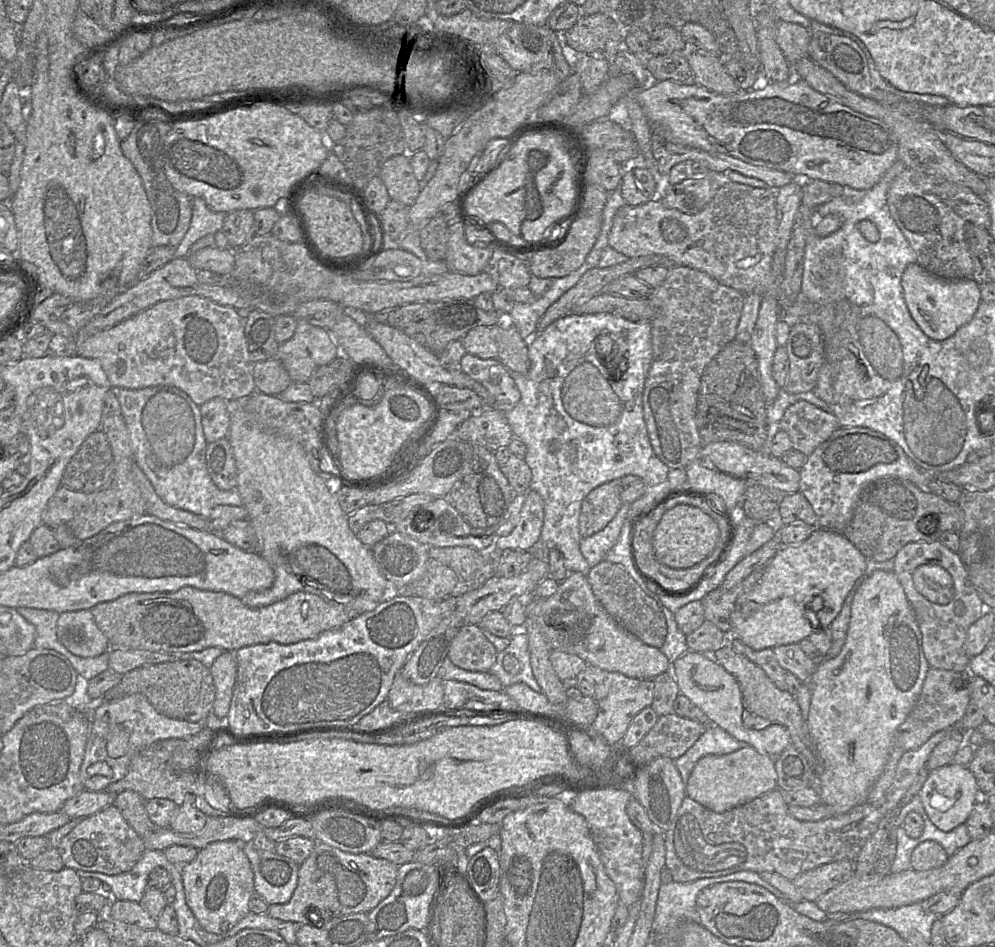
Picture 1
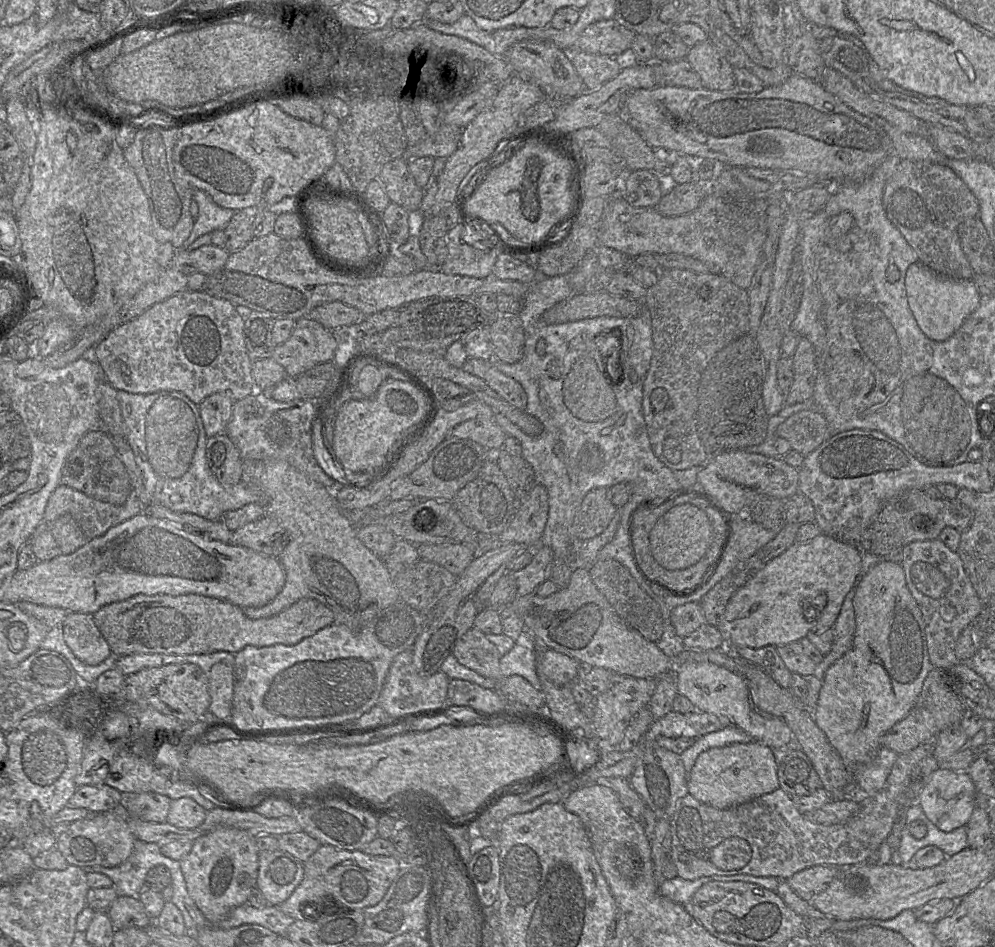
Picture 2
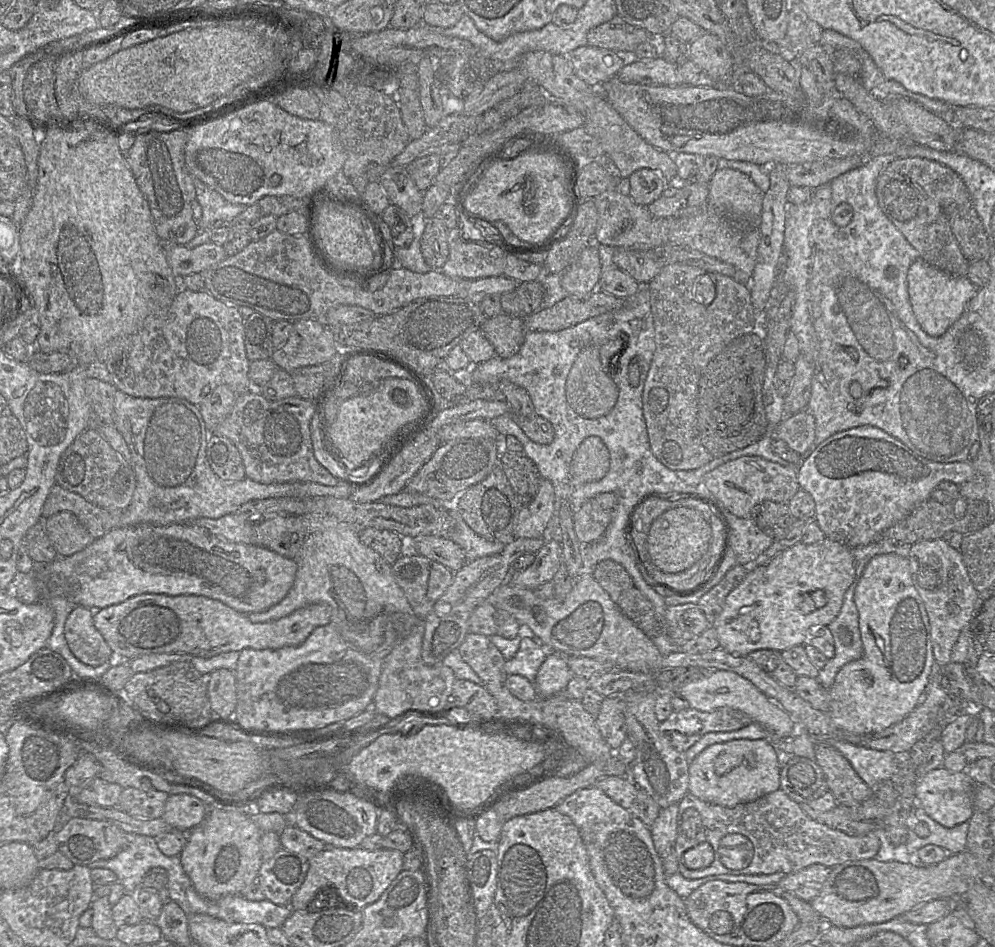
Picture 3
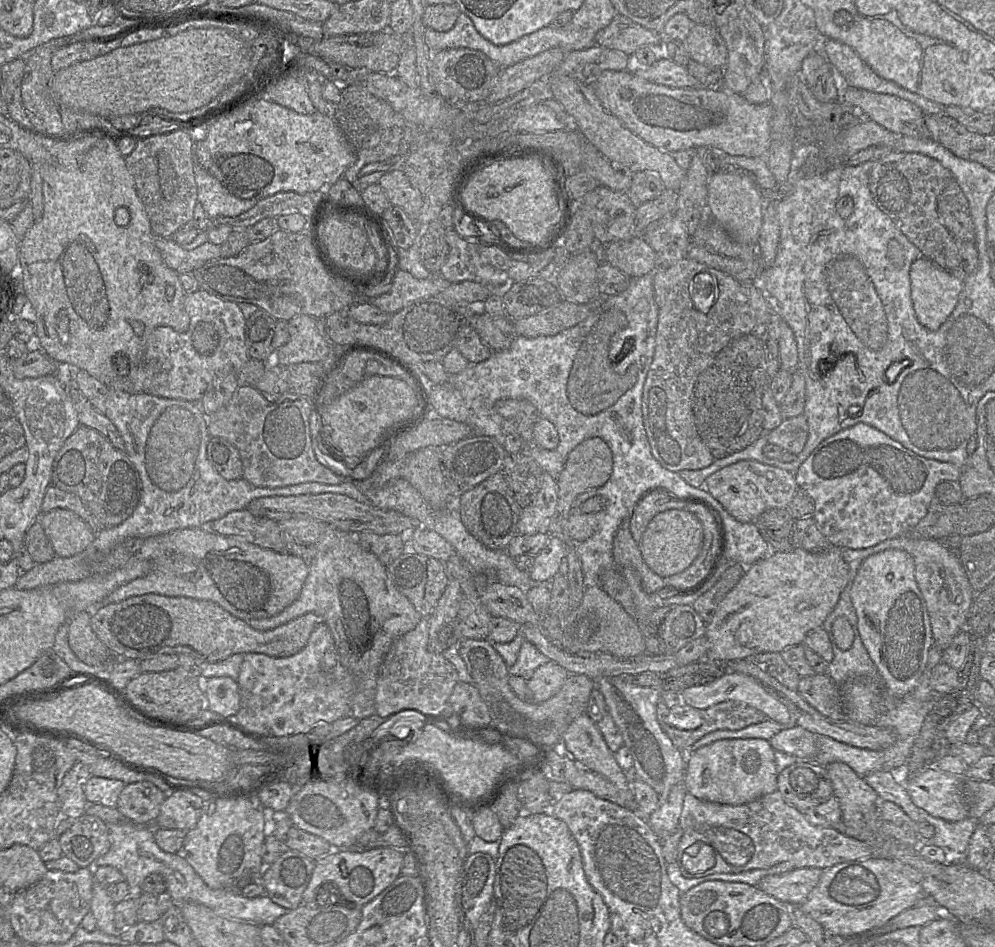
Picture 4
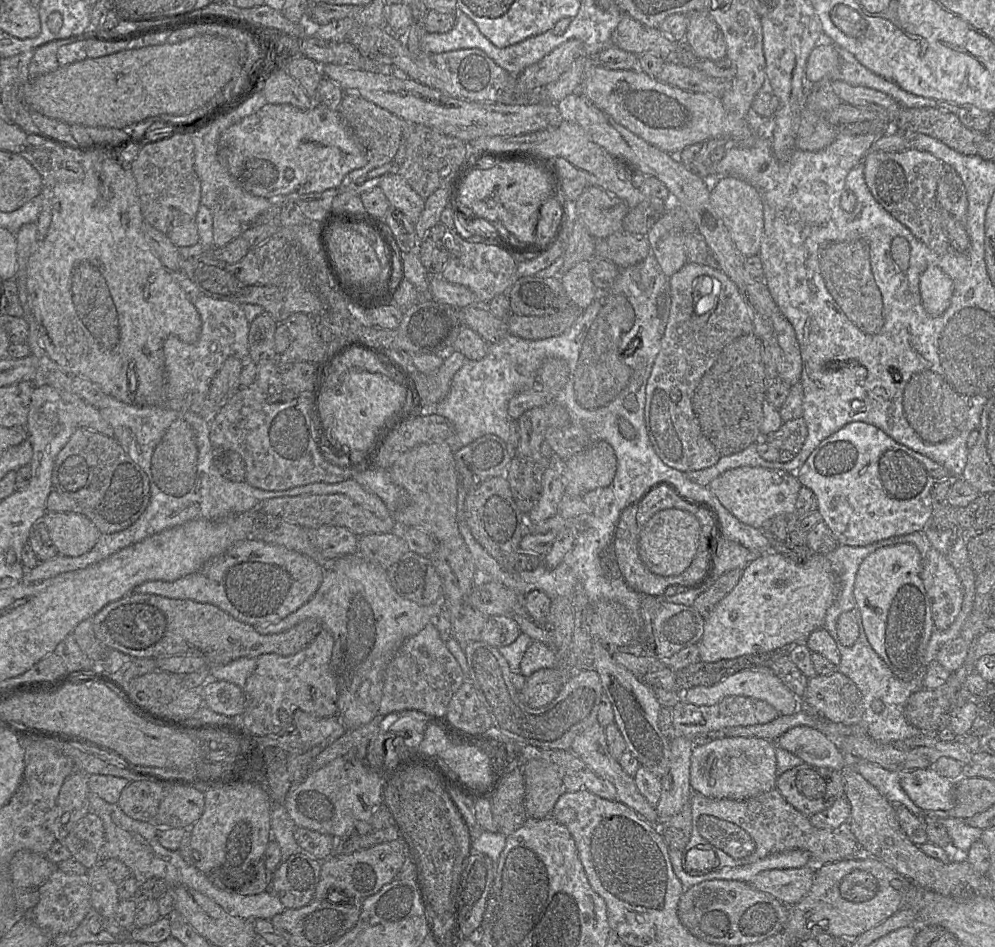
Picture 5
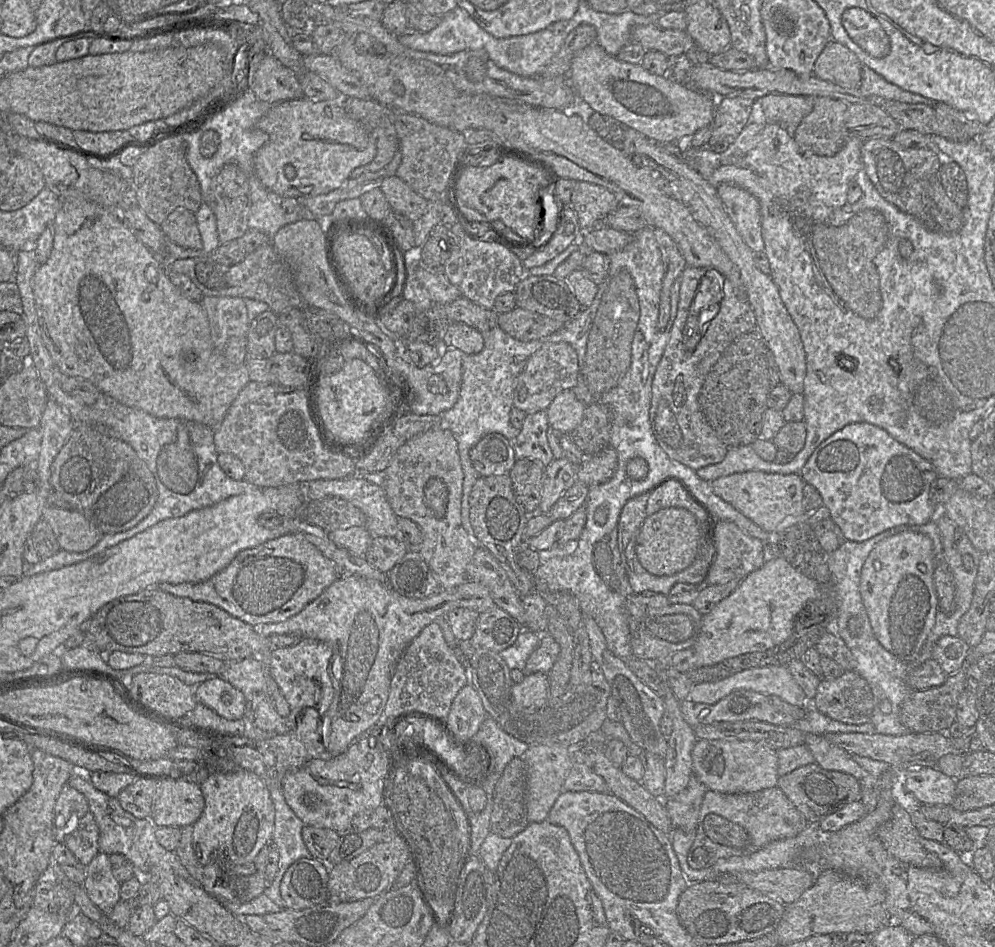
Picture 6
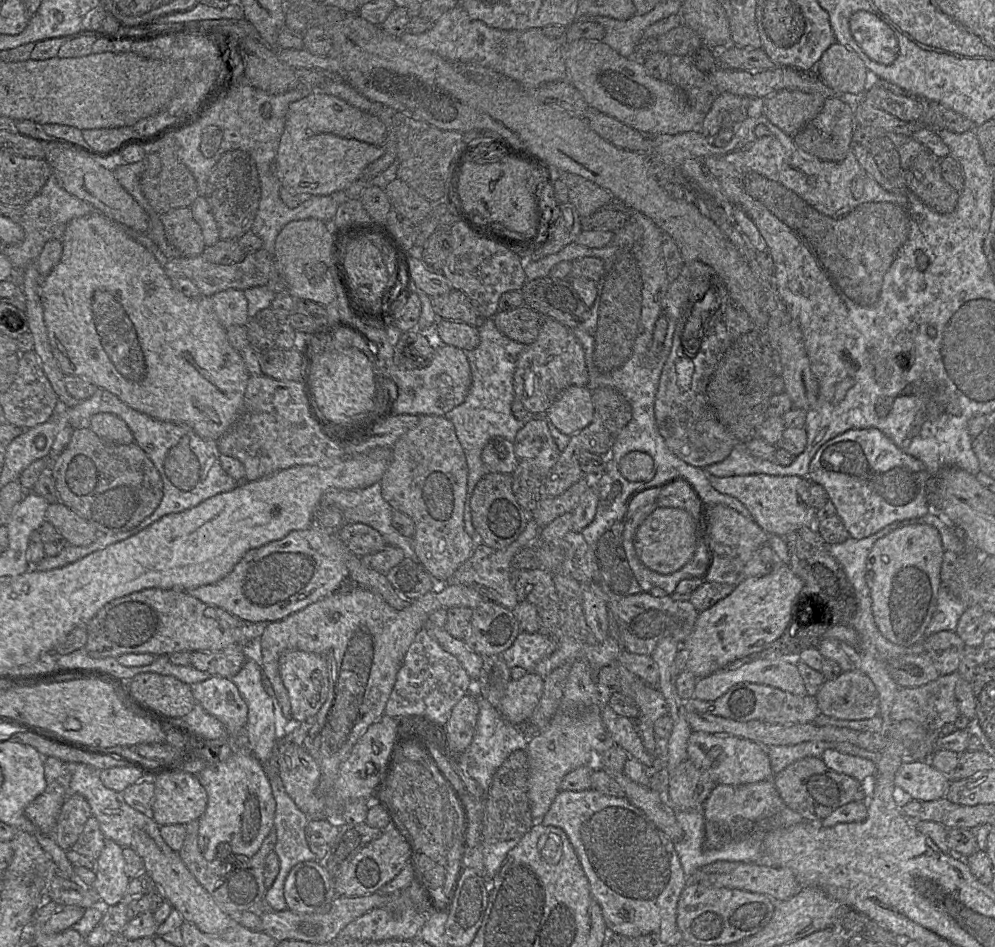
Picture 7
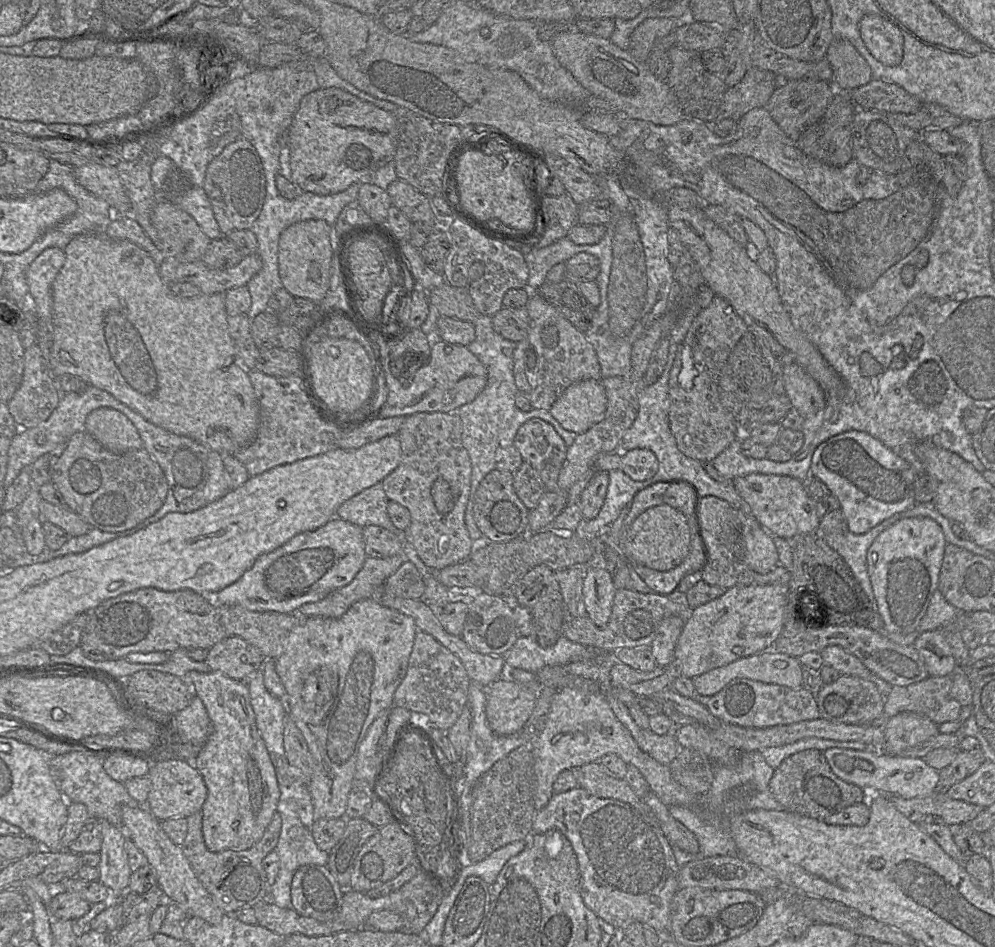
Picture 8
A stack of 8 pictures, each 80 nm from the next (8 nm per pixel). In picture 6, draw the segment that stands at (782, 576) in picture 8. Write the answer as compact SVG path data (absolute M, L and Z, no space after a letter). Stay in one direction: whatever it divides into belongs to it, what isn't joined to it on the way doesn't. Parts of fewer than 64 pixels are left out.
M714 519L714 562L707 584L716 585L731 580L743 580L762 567L767 555L765 544L743 532L736 524Z

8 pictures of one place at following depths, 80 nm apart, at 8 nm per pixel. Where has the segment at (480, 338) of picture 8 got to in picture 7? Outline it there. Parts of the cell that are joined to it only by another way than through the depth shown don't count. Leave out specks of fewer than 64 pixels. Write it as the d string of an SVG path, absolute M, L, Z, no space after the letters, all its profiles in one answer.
M487 318L478 328L480 335L479 345L470 351L465 351L472 375L472 384L463 403L446 413L444 417L451 421L455 427L457 438L465 454L468 478L467 494L464 508L464 527L466 533L472 538L475 544L481 544L479 535L476 533L471 516L471 499L475 486L487 473L482 461L481 454L487 442L495 436L500 436L510 442L514 442L517 432L531 419L546 421L550 433L557 444L559 450L563 452L571 439L571 436L561 433L550 421L545 413L532 414L520 421L512 413L512 403L514 401L514 372L520 353L526 345L516 342L504 334L496 327L493 318Z

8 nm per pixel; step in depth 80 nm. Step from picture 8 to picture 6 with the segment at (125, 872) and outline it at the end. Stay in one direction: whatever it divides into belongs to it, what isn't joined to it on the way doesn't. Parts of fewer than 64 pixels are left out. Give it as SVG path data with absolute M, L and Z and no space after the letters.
M98 852L86 866L82 886L90 900L107 916L120 900L120 885L112 874L109 855Z

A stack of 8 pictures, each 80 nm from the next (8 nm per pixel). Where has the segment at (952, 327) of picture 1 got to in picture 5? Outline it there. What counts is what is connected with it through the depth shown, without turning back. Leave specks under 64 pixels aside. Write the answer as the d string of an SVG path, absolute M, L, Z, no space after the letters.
M937 266L928 267L920 277L922 305L932 317L939 317L947 310L953 290L953 281Z

